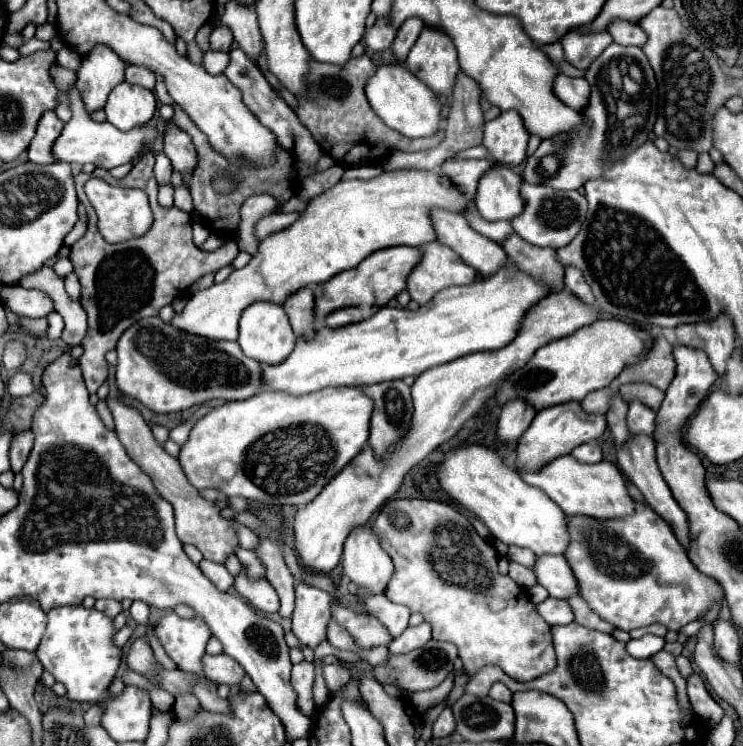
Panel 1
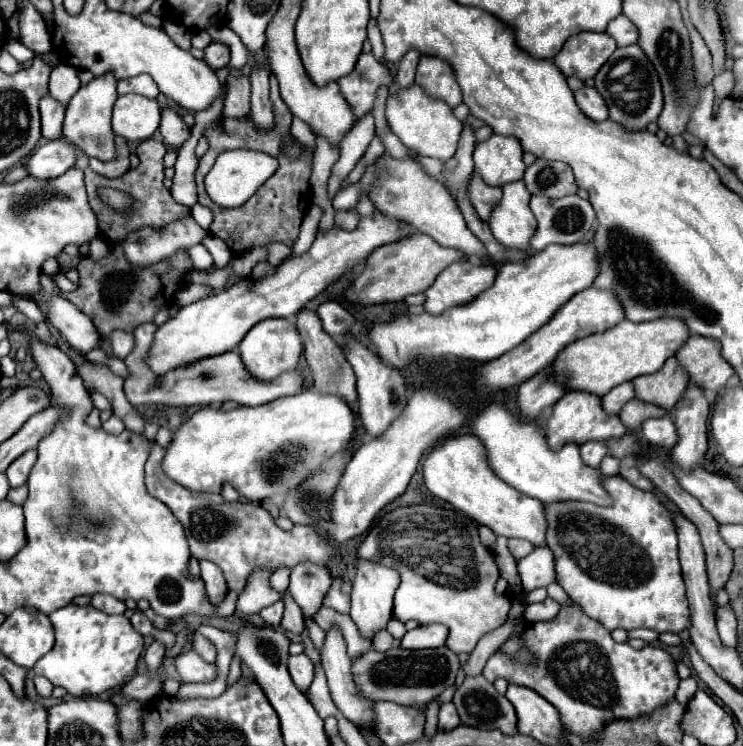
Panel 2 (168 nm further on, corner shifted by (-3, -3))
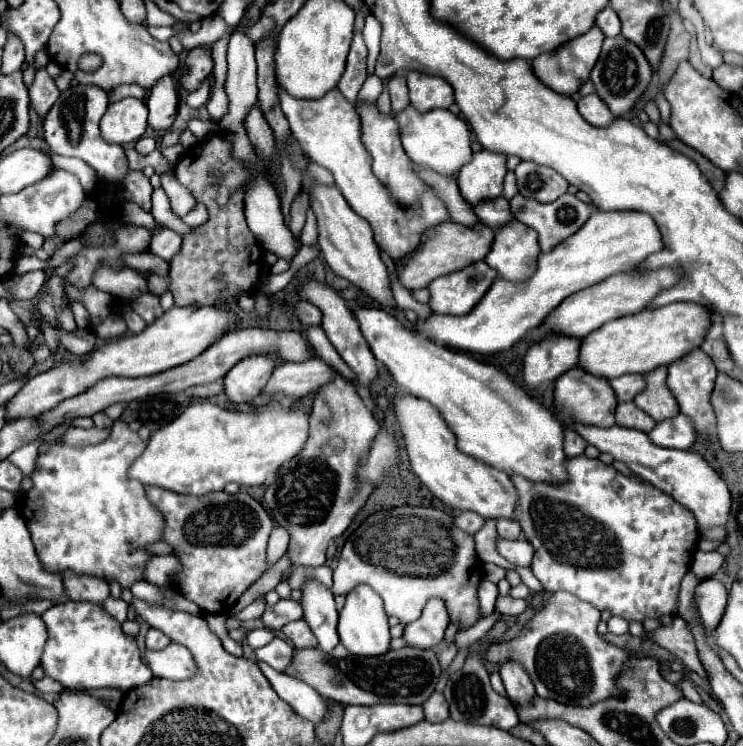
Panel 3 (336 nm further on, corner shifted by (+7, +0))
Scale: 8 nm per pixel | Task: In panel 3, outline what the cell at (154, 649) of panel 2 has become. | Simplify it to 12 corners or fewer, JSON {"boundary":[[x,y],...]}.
{"boundary":[[149,629],[145,645],[157,651],[169,645],[169,637],[159,629]]}

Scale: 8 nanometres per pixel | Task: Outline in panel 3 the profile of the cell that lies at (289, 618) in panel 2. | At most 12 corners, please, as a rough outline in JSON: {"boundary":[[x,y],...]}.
{"boundary":[[303,619],[287,623],[283,635],[297,649],[315,647]]}

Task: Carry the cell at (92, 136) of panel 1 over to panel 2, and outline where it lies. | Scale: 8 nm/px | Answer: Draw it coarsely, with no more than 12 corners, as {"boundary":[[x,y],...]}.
{"boundary":[[67,140],[39,146],[27,160],[31,178],[49,180],[75,164]]}

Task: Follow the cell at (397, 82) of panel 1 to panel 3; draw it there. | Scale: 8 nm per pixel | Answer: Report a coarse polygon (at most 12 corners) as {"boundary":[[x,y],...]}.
{"boundary":[[449,109],[393,115],[413,163],[453,175],[471,157],[467,123]]}

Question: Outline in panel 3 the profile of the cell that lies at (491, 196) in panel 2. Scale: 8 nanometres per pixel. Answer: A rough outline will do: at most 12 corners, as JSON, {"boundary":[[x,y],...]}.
{"boundary":[[503,197],[479,201],[473,211],[491,229],[513,217]]}

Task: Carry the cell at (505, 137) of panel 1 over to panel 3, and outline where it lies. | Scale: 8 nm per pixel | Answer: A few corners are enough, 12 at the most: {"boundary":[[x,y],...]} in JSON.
{"boundary":[[481,149],[459,169],[471,205],[499,197],[507,155]]}

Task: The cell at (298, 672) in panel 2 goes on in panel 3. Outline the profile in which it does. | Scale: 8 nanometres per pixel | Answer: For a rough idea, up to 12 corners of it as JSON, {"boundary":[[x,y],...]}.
{"boundary":[[275,637],[257,649],[259,661],[285,673],[293,661],[293,647]]}

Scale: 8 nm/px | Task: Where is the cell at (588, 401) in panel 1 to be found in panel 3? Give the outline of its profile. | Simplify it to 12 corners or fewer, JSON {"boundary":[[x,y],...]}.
{"boundary":[[643,375],[609,381],[617,403],[631,401],[645,387]]}

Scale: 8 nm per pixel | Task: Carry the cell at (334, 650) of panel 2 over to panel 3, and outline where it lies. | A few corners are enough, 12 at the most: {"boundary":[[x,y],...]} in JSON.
{"boundary":[[321,583],[303,587],[305,621],[317,649],[331,653],[339,645],[333,593]]}

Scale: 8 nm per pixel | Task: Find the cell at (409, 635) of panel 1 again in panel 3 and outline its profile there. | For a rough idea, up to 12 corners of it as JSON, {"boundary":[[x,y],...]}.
{"boundary":[[433,599],[423,615],[405,625],[411,647],[431,649],[443,641],[449,615]]}

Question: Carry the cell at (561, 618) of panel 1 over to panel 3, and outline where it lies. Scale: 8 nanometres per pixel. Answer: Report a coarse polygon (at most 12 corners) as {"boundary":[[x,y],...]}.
{"boundary":[[499,597],[495,607],[501,615],[521,615],[527,599]]}

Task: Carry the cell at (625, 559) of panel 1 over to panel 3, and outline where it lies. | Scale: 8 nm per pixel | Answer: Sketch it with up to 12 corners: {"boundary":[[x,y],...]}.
{"boundary":[[599,459],[511,477],[549,593],[675,617],[695,517]]}

